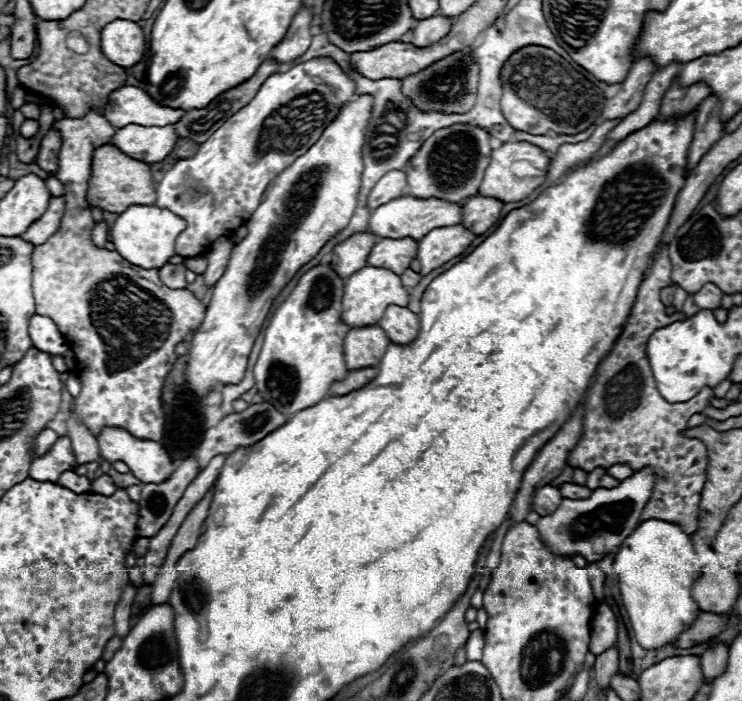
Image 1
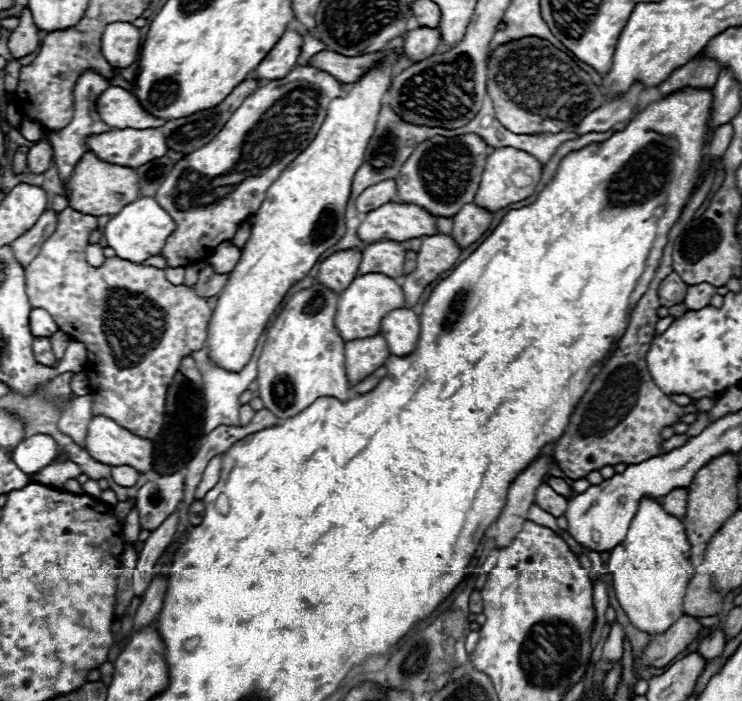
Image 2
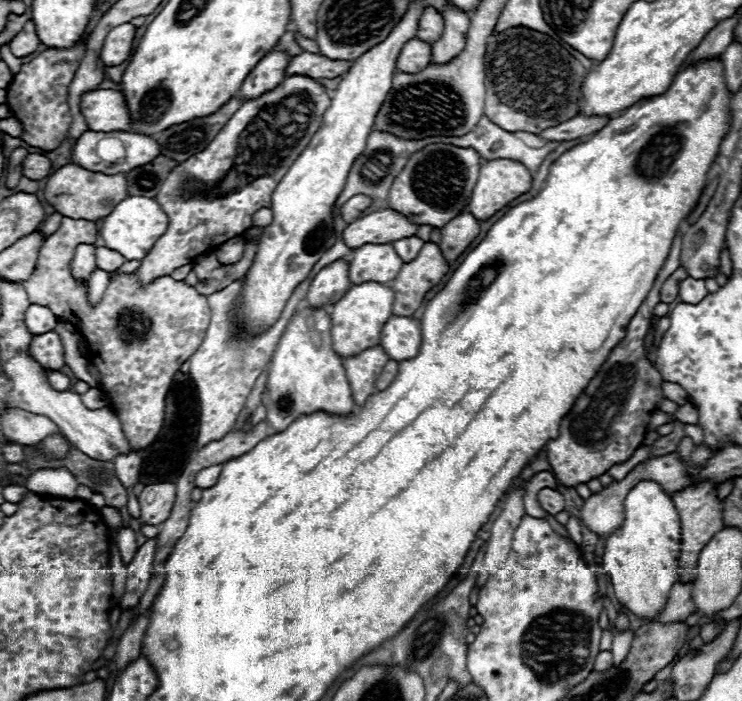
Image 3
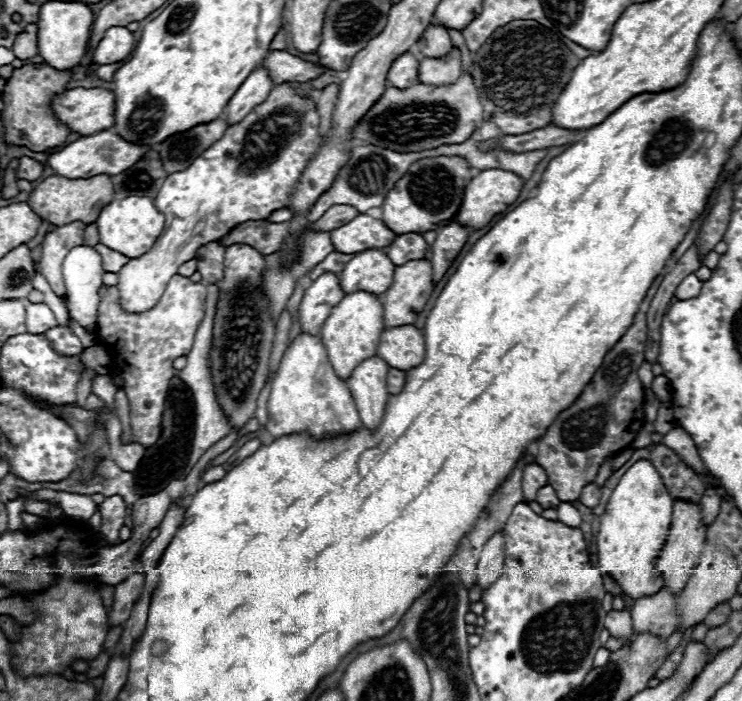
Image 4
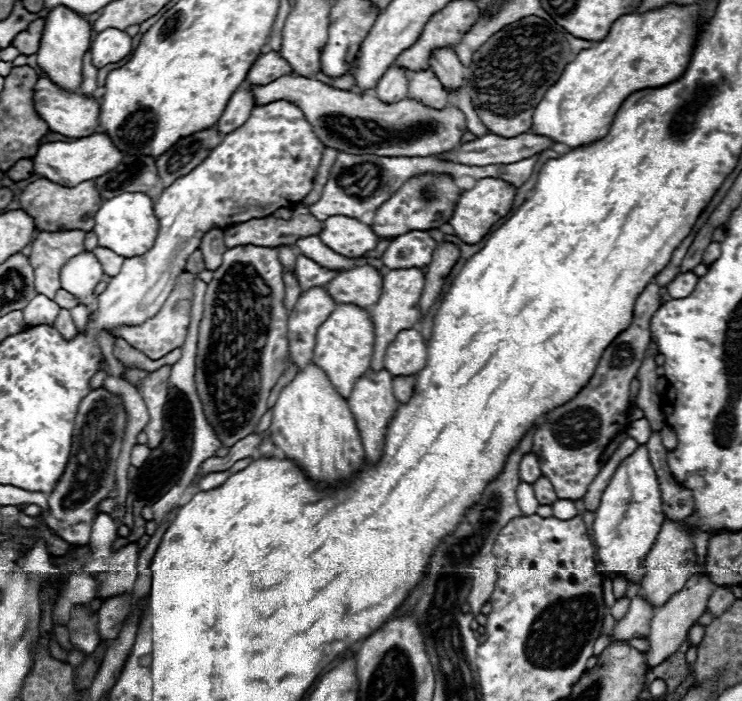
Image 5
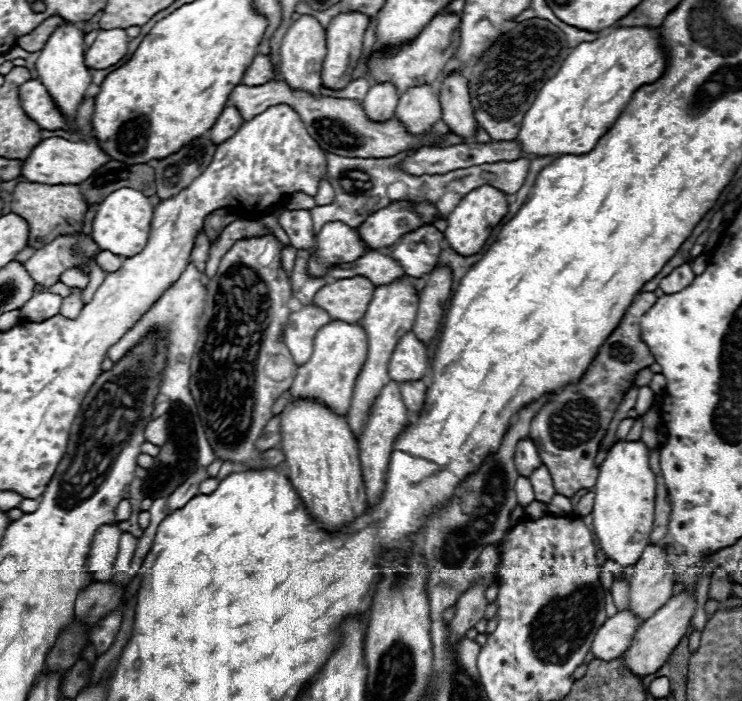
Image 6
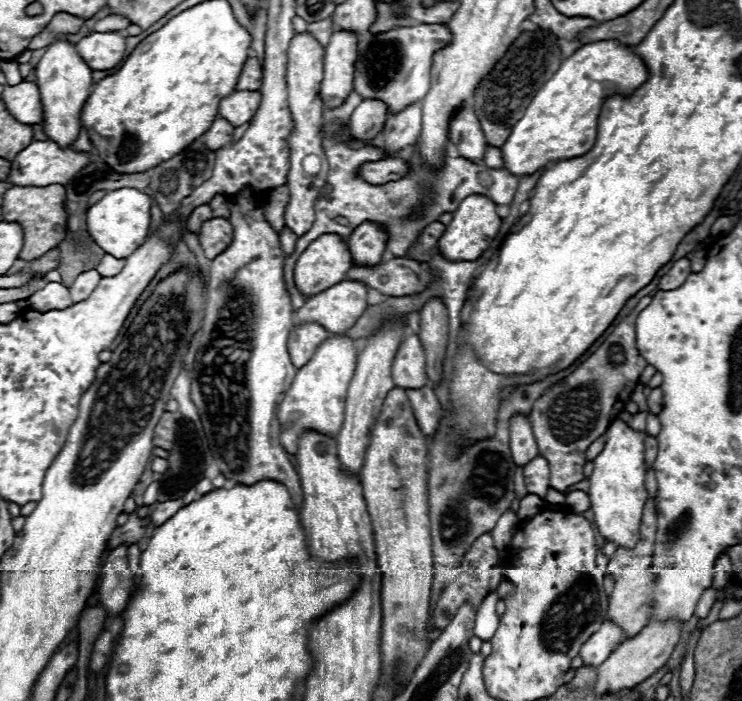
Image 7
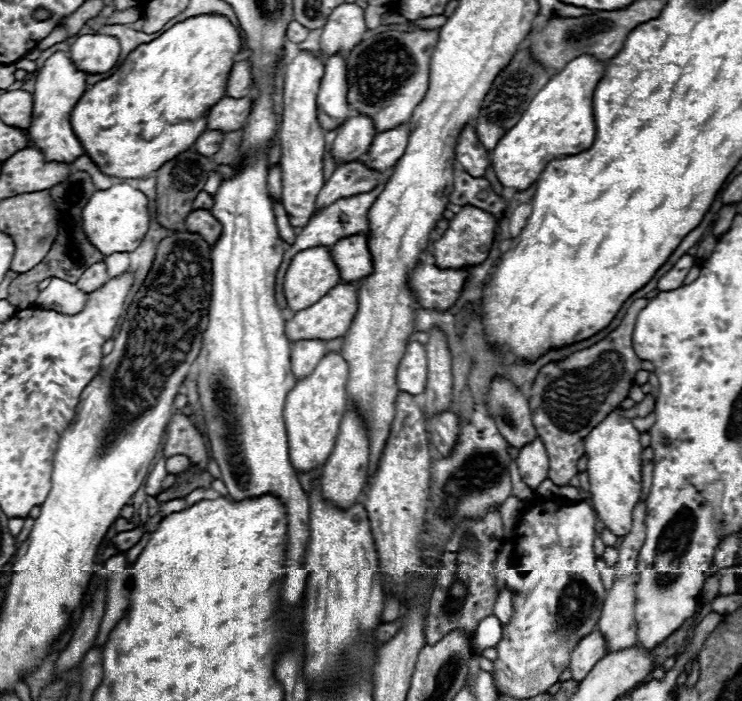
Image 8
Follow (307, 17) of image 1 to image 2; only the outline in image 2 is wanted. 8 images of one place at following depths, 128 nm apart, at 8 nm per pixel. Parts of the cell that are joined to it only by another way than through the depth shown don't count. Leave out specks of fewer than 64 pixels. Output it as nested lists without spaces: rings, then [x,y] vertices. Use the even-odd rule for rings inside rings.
[[[286,32],[268,52],[268,56],[250,72],[250,76],[258,78],[258,82],[272,82],[274,78],[284,78],[294,68],[296,58],[300,56],[300,48],[302,36],[298,32]]]

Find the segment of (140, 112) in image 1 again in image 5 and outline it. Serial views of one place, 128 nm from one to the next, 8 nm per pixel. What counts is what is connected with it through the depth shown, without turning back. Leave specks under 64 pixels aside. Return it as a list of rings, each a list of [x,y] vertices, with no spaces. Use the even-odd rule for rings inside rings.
[[[38,78],[36,86],[34,86],[34,108],[52,132],[58,132],[58,134],[64,134],[64,136],[70,136],[70,138],[90,136],[98,128],[100,104],[94,98],[86,98],[82,94],[62,92],[48,78]]]

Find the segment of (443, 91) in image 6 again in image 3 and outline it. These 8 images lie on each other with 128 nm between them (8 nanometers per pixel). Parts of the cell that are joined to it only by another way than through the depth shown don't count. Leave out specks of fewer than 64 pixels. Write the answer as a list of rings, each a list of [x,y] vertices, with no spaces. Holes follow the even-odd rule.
[[[432,6],[426,8],[426,12],[422,14],[420,24],[418,24],[418,38],[422,38],[424,42],[434,44],[442,36],[442,30],[444,30],[442,16]]]

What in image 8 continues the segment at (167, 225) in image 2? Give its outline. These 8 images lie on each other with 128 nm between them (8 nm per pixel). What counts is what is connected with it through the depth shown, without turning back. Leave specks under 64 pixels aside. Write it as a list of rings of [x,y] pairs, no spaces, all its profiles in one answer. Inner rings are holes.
[[[114,184],[106,190],[98,190],[90,196],[88,204],[82,210],[82,228],[86,230],[86,238],[98,246],[98,250],[104,256],[116,254],[116,252],[132,252],[140,246],[150,226],[150,214],[148,214],[148,198],[128,186],[128,184]]]

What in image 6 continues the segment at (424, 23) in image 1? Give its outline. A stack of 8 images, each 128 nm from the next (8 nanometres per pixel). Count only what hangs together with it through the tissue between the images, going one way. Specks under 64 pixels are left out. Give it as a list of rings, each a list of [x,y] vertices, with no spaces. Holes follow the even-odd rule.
[[[376,84],[362,100],[362,108],[366,110],[368,118],[374,118],[374,122],[386,122],[386,118],[394,116],[398,98],[400,94],[392,84]]]

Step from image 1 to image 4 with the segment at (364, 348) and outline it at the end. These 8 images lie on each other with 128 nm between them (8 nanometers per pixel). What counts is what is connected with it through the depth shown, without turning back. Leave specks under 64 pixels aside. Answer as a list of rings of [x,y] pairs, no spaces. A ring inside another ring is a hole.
[[[372,356],[356,366],[348,380],[348,390],[354,398],[362,426],[368,430],[378,428],[378,422],[382,422],[386,408],[386,398],[390,398],[390,392],[386,388],[388,368],[390,366],[382,358]]]

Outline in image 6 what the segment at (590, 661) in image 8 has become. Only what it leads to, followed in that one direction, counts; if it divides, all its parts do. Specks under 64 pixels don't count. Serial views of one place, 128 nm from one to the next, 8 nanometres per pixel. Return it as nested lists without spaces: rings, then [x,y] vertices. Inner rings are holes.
[[[628,610],[618,612],[616,616],[608,618],[600,626],[600,630],[590,646],[590,652],[594,654],[594,658],[606,660],[606,662],[622,656],[622,652],[630,646],[638,626],[640,626],[640,622],[638,622],[638,618],[634,618],[632,612],[628,612]]]

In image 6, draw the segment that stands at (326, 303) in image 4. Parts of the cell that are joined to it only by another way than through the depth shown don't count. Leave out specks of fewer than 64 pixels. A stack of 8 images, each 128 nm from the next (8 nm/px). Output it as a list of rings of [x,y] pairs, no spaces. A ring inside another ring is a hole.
[[[312,304],[302,306],[302,310],[290,314],[284,342],[298,366],[308,362],[308,358],[312,354],[314,338],[316,338],[318,330],[322,326],[326,326],[326,322],[330,322],[330,316],[322,308],[314,308]]]

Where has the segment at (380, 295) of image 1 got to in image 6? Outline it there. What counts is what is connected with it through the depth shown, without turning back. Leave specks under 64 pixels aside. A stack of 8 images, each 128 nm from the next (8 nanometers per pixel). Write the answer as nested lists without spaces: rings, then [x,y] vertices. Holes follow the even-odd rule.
[[[328,322],[324,328],[318,330],[314,338],[314,352],[310,360],[298,366],[296,378],[290,388],[290,402],[294,400],[318,400],[328,410],[336,412],[338,416],[346,416],[352,400],[352,390],[356,384],[356,376],[366,360],[366,334],[358,324],[346,322]]]

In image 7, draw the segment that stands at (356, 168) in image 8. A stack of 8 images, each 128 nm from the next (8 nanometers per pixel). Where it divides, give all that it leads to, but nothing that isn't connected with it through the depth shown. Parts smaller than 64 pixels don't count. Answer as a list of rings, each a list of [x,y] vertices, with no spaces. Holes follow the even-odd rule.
[[[386,158],[386,160],[378,160],[378,162],[366,162],[358,168],[358,174],[362,174],[362,178],[366,178],[366,182],[370,182],[374,186],[386,184],[390,180],[398,180],[406,172],[408,172],[408,166],[400,158]]]

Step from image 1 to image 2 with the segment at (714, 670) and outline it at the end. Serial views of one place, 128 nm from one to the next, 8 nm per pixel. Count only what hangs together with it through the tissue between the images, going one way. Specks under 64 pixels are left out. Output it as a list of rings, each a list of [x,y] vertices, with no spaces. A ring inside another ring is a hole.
[[[714,630],[706,638],[702,638],[698,652],[702,654],[704,660],[712,660],[712,658],[718,658],[724,652],[724,644],[726,644],[726,640],[724,640],[722,630]]]

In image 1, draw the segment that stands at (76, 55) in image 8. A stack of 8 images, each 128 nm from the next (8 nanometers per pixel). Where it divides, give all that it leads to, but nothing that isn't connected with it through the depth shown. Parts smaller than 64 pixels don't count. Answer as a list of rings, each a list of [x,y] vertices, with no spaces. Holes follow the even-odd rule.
[[[114,20],[102,28],[102,54],[118,66],[134,66],[142,60],[146,52],[144,32],[136,22]]]

